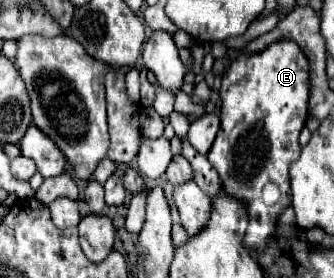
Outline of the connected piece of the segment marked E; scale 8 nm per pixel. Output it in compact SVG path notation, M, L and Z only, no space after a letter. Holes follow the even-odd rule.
M277 40L269 44L265 50L259 54L249 54L249 56L239 56L237 60L231 62L223 82L221 82L221 130L207 154L209 162L213 168L219 172L223 190L241 200L247 208L247 216L251 226L247 226L243 246L249 248L251 252L263 252L265 250L265 240L273 236L275 224L279 214L291 206L291 186L289 186L289 166L299 158L301 154L301 144L299 144L299 134L301 128L305 126L307 120L307 100L309 100L309 60L305 58L303 50L299 48L297 42L293 40ZM275 184L279 188L279 198L275 202L265 202L263 190L265 186Z

